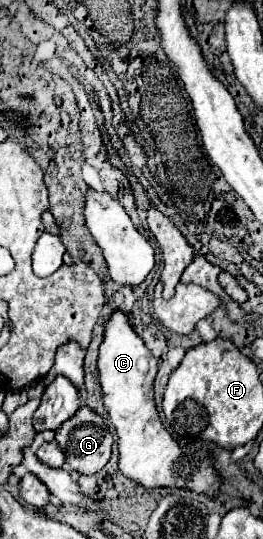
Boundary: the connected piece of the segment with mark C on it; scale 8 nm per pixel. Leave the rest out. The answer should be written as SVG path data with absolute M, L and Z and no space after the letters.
M119 310L107 322L105 340L99 348L97 368L99 368L99 382L103 388L103 404L119 436L117 446L119 446L121 474L135 480L147 490L177 488L179 458L183 458L183 448L165 430L155 408L155 396L151 388L157 374L157 358L151 356L145 342L129 326L127 316Z

